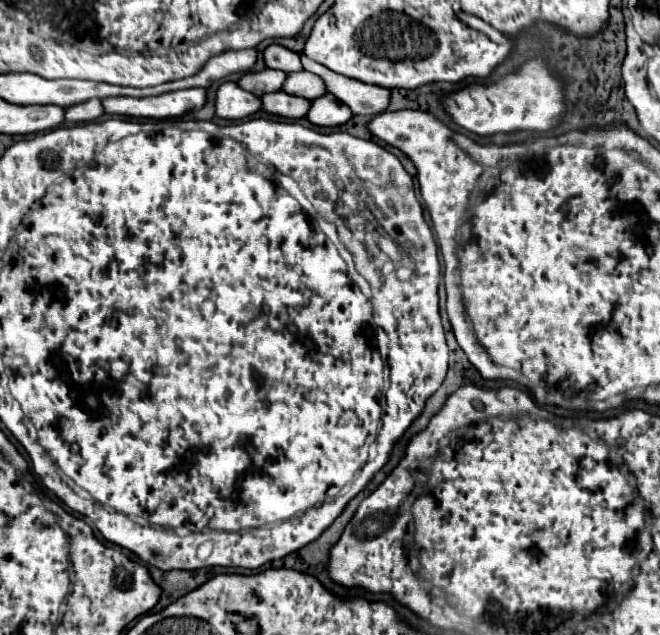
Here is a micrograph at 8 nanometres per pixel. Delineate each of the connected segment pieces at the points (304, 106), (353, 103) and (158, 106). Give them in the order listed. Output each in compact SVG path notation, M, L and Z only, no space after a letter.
M272 92L272 94L264 94L260 96L262 100L262 110L268 114L276 114L282 118L290 118L290 120L298 120L304 118L310 102L286 92Z
M302 54L302 66L306 72L312 72L324 80L326 92L332 94L338 102L346 104L352 114L362 114L362 116L376 116L384 112L390 104L390 90L364 84L352 78L346 78L342 74L336 74L322 64L316 64L308 56Z
M204 88L174 90L152 98L102 98L106 114L130 116L130 118L178 118L186 110L198 110L206 102Z

